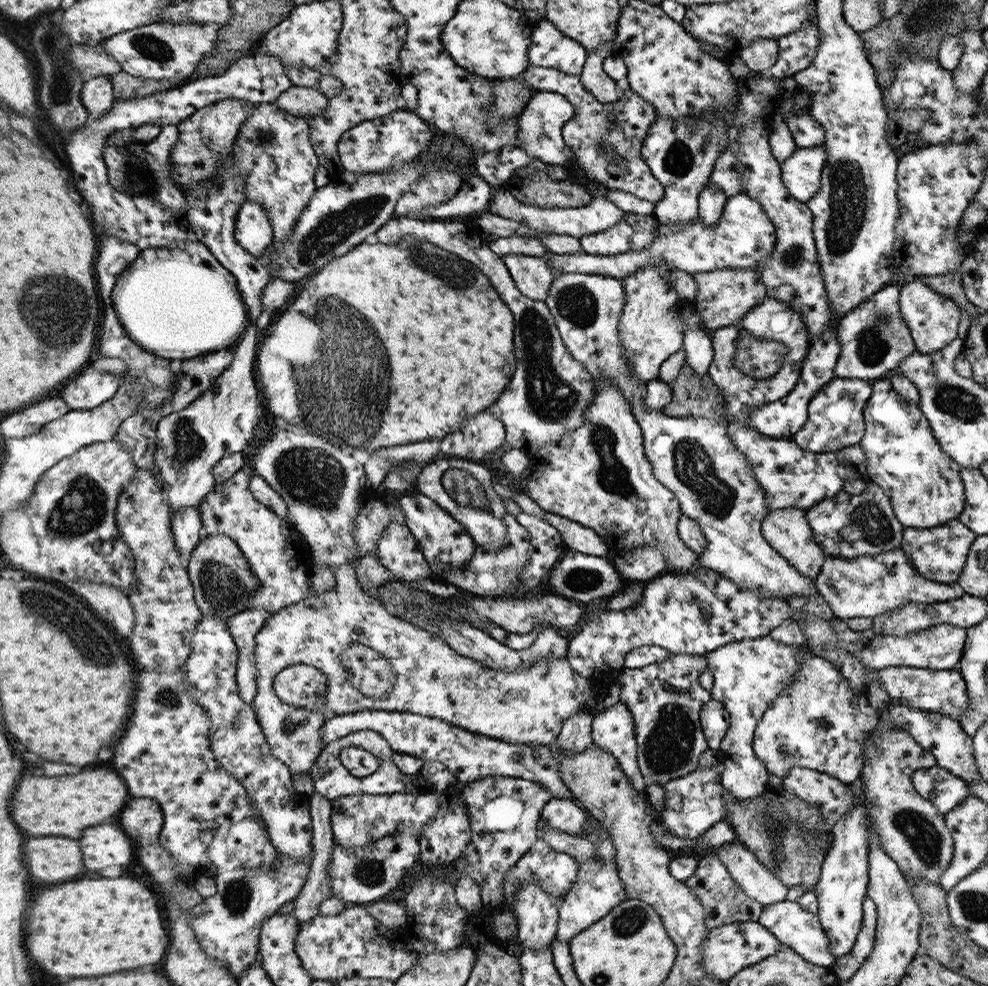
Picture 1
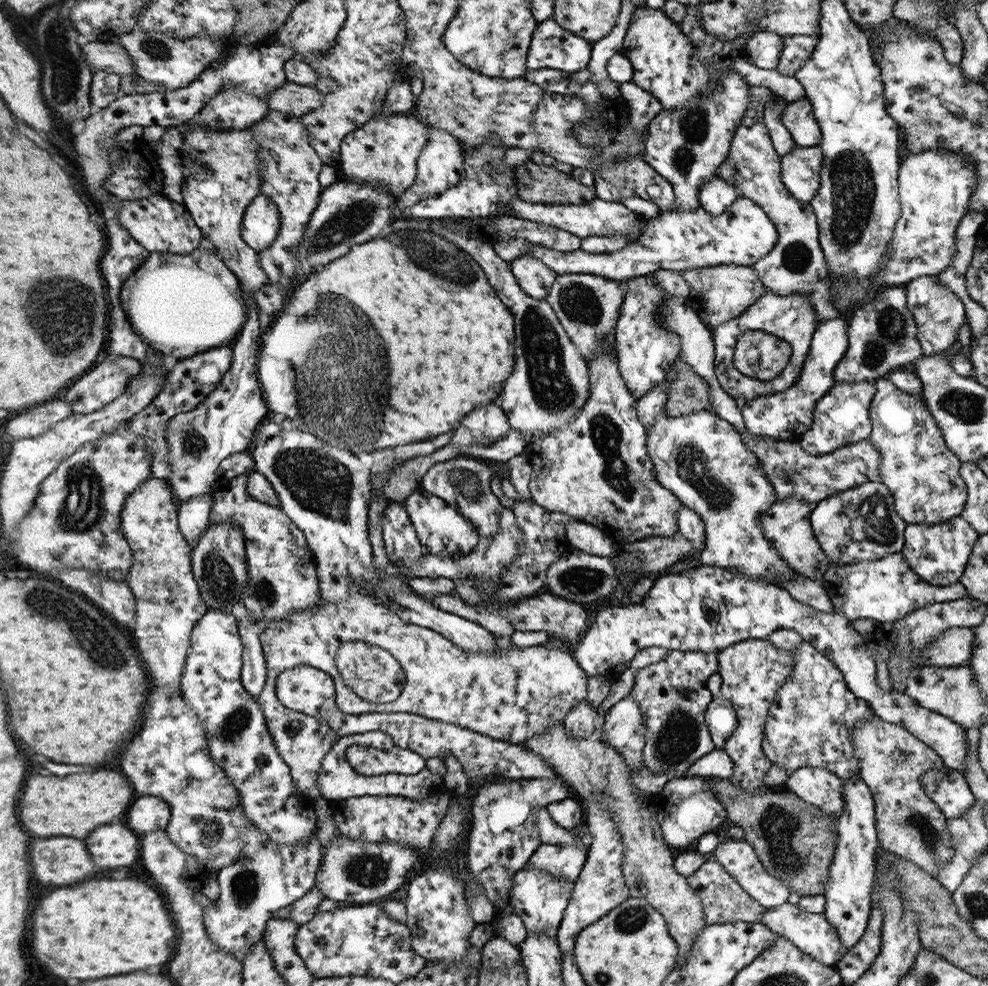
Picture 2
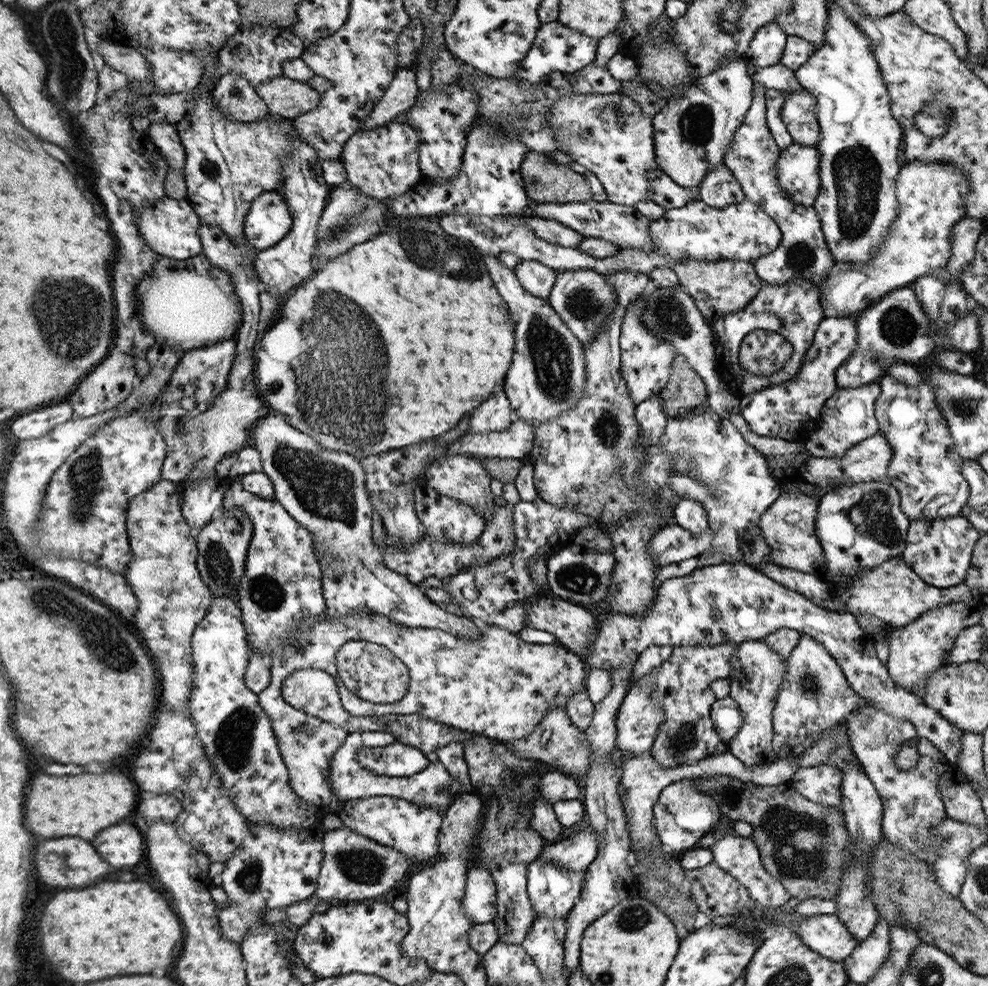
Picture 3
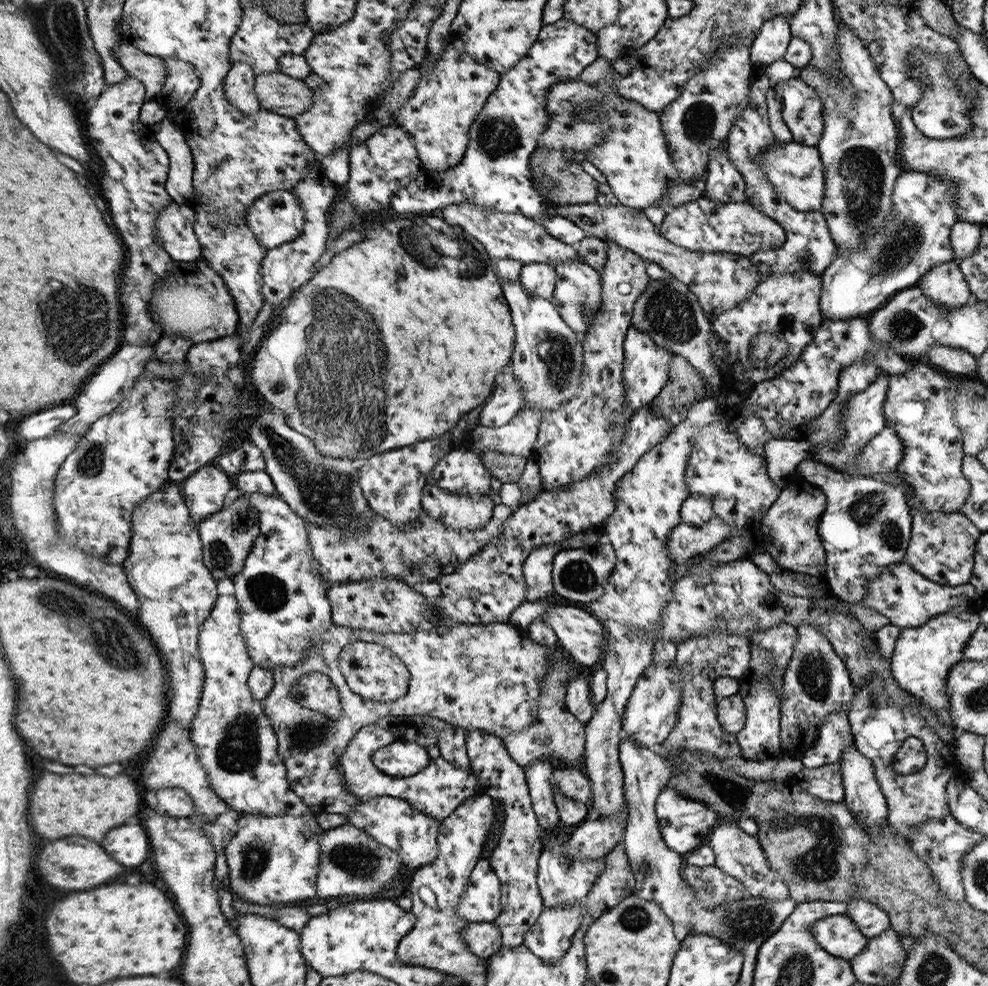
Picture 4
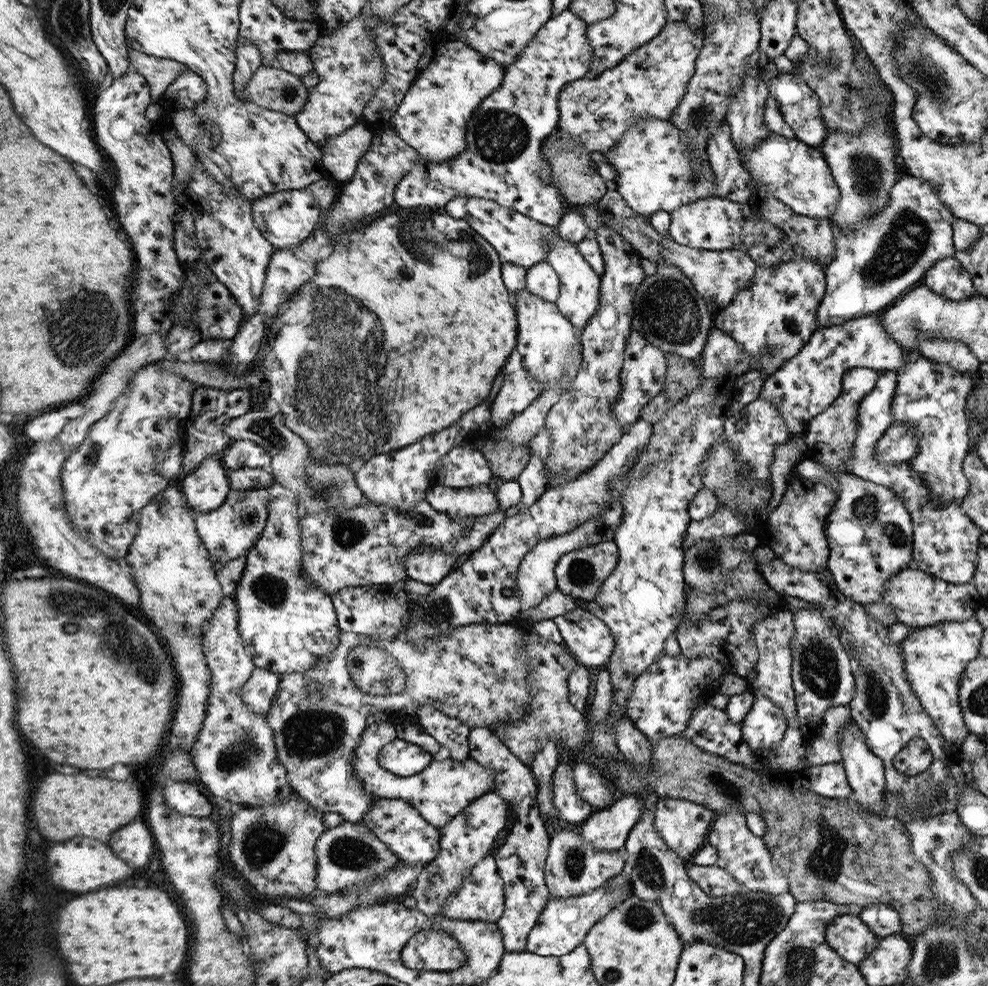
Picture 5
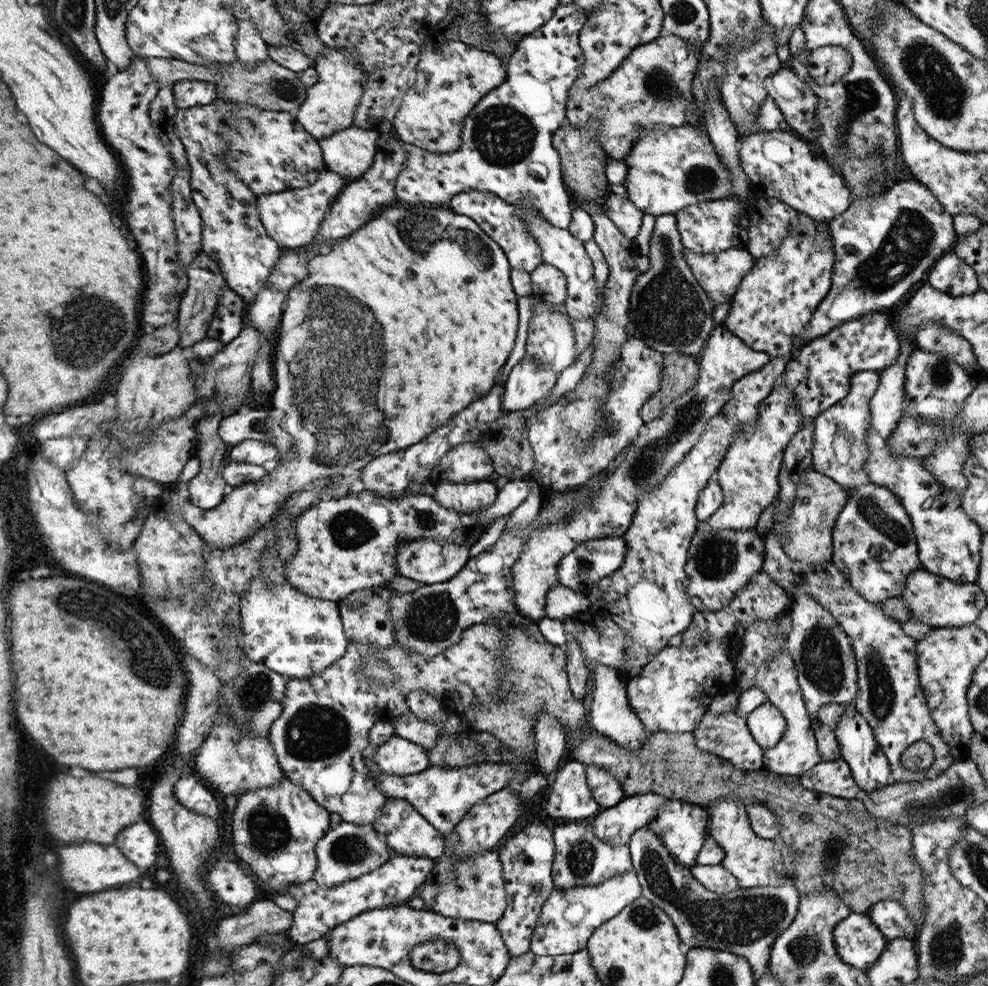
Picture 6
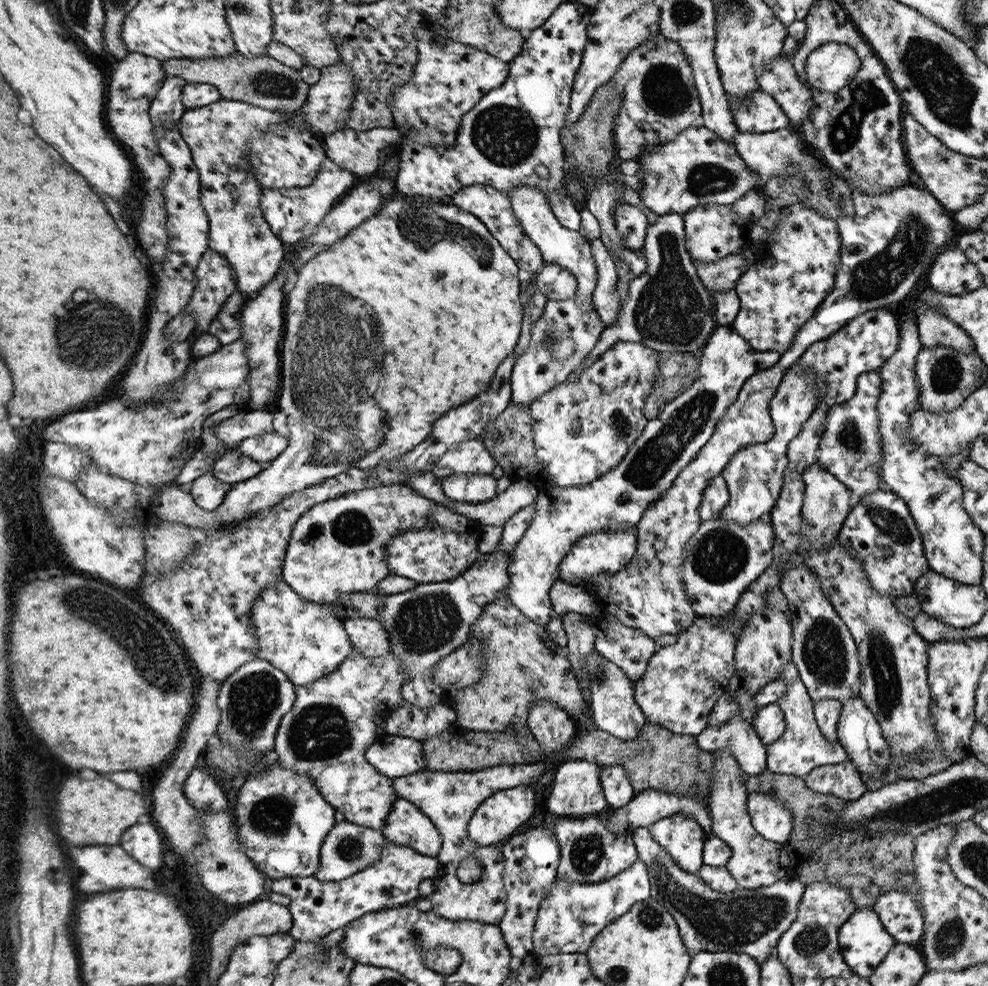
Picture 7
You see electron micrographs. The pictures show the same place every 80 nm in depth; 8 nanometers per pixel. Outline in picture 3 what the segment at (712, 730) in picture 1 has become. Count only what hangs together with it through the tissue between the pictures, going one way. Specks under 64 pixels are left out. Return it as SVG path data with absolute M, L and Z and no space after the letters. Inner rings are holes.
M728 696L727 698L717 699L711 706L711 720L716 733L722 742L728 744L740 728L744 725L744 716L738 703Z

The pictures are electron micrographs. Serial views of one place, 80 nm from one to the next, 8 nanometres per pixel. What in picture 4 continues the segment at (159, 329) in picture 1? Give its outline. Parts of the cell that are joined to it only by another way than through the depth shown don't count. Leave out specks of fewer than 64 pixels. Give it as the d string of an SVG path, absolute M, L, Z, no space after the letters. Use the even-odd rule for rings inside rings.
M202 257L190 262L174 262L174 266L169 268L169 279L165 280L164 286L157 288L152 299L154 319L164 328L164 334L175 334L187 338L194 345L238 334L239 313L233 296L229 293L224 279L210 268Z

